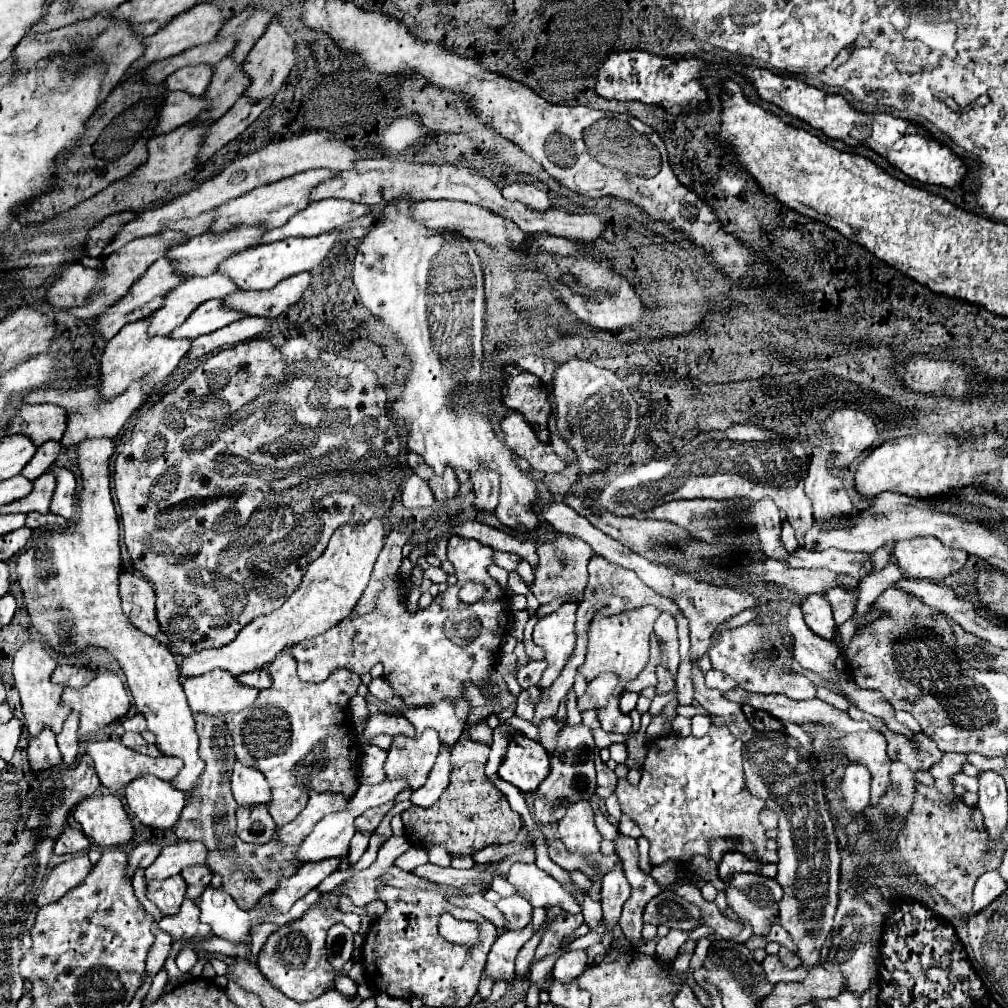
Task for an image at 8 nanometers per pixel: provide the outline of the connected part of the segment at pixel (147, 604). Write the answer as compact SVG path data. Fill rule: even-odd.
M123 571L119 577L119 593L123 601L123 613L143 633L155 637L161 627L155 615L155 593L149 581L141 573Z

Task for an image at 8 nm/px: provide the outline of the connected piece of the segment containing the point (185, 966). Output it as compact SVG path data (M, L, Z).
M189 942L185 943L184 947L175 959L178 968L183 973L190 971L197 961L197 954L193 949L193 945Z

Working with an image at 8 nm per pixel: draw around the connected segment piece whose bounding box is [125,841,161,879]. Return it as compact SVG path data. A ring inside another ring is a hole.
M143 841L143 843L135 845L133 851L127 853L127 865L129 865L129 867L125 869L127 879L131 879L137 869L149 867L149 865L155 861L155 857L159 855L159 851L161 851L161 847L155 845L155 843L151 843L151 841Z

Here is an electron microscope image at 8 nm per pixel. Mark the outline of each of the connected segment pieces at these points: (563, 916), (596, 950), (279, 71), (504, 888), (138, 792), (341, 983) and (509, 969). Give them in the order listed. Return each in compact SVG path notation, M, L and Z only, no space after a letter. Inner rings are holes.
M547 905L545 911L547 911L547 923L549 925L547 925L547 929L545 929L545 933L541 937L541 943L539 943L537 951L535 951L533 963L541 961L543 957L547 957L547 955L551 955L555 951L559 951L561 941L567 935L571 935L579 925L583 925L583 915L581 913L571 915L571 913L563 911L561 907L551 907L551 905Z
M597 943L597 945L591 945L591 947L587 949L587 955L589 955L587 967L593 967L595 963L597 963L597 965L603 963L603 957L607 955L607 951L605 951L605 947L603 947L601 943Z
M277 15L277 17L273 17L267 31L259 37L259 41L249 51L245 63L241 65L241 71L247 73L247 77L249 77L249 87L245 89L245 95L251 101L263 101L263 99L275 95L279 91L279 87L283 85L283 81L287 79L287 75L291 73L295 61L297 61L297 55L295 55L293 37L283 29L281 17Z
M495 873L491 889L498 892L503 898L514 895L516 893L514 887L505 879L503 879L499 873Z
M139 777L125 787L125 799L135 817L151 829L171 831L185 805L185 793L157 777Z
M339 975L335 981L336 989L344 995L355 996L358 988L357 983L348 976Z
M527 925L519 933L505 931L503 935L499 935L497 943L491 947L491 953L487 957L485 971L493 979L511 981L513 979L513 971L515 971L515 957L519 953L519 949L531 939L531 935L533 935L533 927L531 925Z

